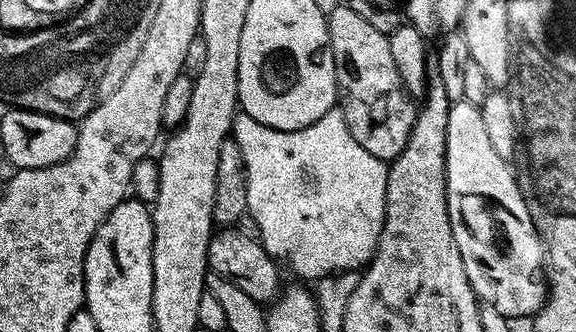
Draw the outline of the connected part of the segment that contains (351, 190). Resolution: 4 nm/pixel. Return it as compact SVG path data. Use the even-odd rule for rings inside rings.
M341 107L330 108L324 118L316 118L312 126L300 130L276 130L256 122L256 118L238 114L234 117L232 138L240 146L240 154L244 154L248 182L246 211L249 219L254 219L258 227L256 235L269 256L283 265L286 263L302 282L317 282L339 272L365 269L376 254L384 230L388 164L376 158L376 154L368 154L368 150L352 138Z

